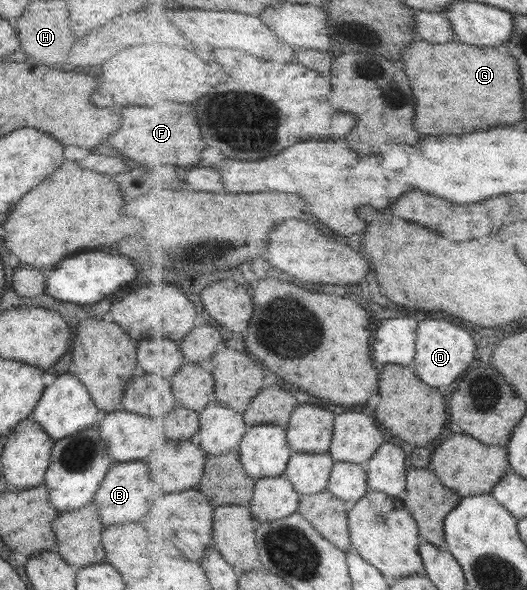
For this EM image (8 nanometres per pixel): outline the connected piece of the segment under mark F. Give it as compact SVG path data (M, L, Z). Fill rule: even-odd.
M166 102L150 108L128 106L122 112L122 126L108 138L108 142L118 148L130 160L146 164L178 164L196 166L202 160L206 142L202 140L202 130L196 120L196 110L188 104Z

